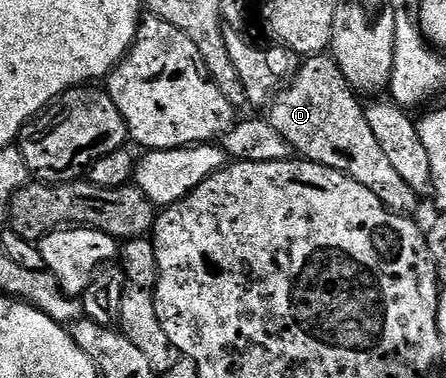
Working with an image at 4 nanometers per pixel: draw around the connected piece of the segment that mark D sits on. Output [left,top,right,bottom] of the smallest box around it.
[268,55,420,215]

